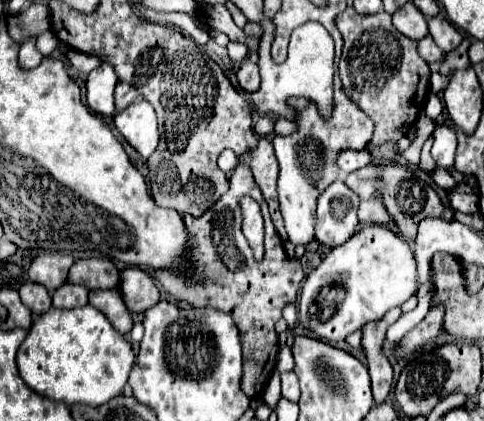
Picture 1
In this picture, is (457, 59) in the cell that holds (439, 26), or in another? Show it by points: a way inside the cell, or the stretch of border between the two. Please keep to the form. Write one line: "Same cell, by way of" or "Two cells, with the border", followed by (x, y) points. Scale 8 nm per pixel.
Two cells, with the border (445, 54), (455, 50), (462, 43), (462, 40), (464, 39), (465, 35)

